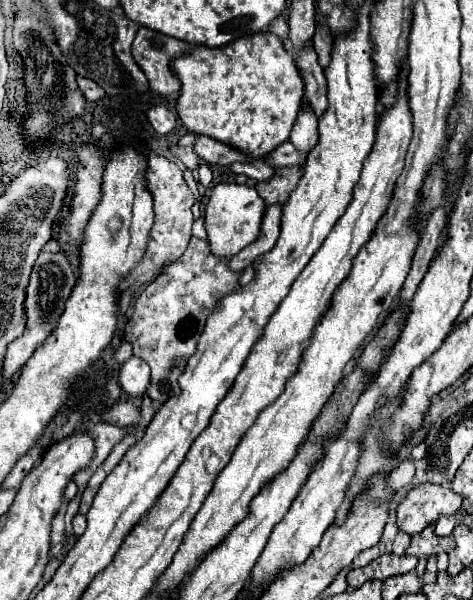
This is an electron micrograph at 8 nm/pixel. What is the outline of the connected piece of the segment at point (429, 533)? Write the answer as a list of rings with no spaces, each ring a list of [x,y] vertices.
[[[428,524],[422,532],[412,536],[412,544],[408,546],[406,554],[408,556],[416,556],[418,558],[418,566],[416,566],[416,574],[422,576],[426,570],[426,560],[430,554],[442,554],[454,548],[454,538],[440,538],[434,534],[434,524]]]

